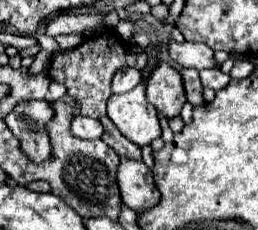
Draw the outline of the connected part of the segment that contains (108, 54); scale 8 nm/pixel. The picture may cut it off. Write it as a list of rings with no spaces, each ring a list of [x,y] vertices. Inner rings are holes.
[[[105,31],[103,35],[97,35],[95,39],[87,39],[83,45],[71,49],[71,51],[59,51],[53,55],[51,59],[51,67],[49,67],[49,77],[53,81],[59,81],[63,85],[67,85],[67,95],[77,103],[79,113],[85,117],[93,117],[99,119],[105,127],[103,133],[103,141],[119,155],[119,157],[129,157],[129,159],[141,159],[141,147],[131,143],[127,137],[121,135],[121,131],[113,125],[113,121],[107,117],[105,113],[105,103],[111,97],[111,79],[113,75],[123,69],[123,67],[137,67],[143,69],[147,63],[147,55],[139,53],[139,55],[131,55],[127,53],[127,45],[121,43],[121,39],[113,37],[111,31]]]

